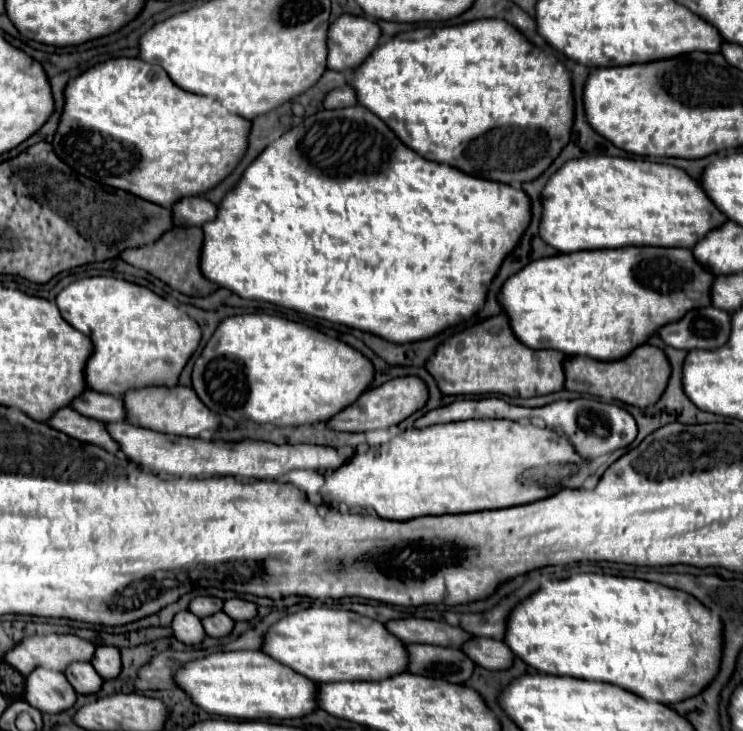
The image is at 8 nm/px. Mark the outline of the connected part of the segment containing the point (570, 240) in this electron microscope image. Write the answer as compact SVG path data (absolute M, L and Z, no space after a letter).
M599 155L599 157L583 157L583 159L573 159L567 161L545 185L543 189L543 221L541 221L541 237L553 245L557 251L561 253L573 253L573 251L583 251L583 249L615 249L615 247L625 247L625 245L657 245L657 247L693 247L697 241L701 241L709 231L721 227L721 223L727 223L727 219L723 219L721 211L715 211L715 205L703 195L703 191L699 191L699 181L689 177L683 169L673 167L673 165L665 163L656 163L647 161L642 158L625 158L625 157L607 157L607 155Z

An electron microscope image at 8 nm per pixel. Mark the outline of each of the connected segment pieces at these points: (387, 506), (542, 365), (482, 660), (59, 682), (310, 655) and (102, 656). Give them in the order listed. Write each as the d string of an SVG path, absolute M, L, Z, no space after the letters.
M507 419L457 421L433 425L425 429L407 429L389 443L365 453L355 453L341 469L325 473L327 481L321 497L331 505L347 505L349 509L371 507L379 517L391 521L409 521L421 515L475 513L485 509L503 509L545 499L559 489L579 489L591 477L589 461L579 457L575 447L551 429L523 425Z
M497 315L443 343L429 359L427 369L445 395L501 393L509 397L539 397L563 389L563 359L565 353L561 351L529 349L515 337L509 317Z
M473 637L471 643L463 647L463 651L481 667L491 671L503 671L513 665L513 655L503 641L487 639L487 637Z
M39 667L27 677L25 701L31 703L31 707L39 709L41 713L49 715L63 713L75 705L75 699L77 699L75 689L59 671Z
M305 609L277 621L269 633L263 651L301 675L319 681L375 681L407 671L405 643L391 635L375 619L341 609Z
M97 647L91 665L103 679L115 679L121 673L121 653L117 647Z

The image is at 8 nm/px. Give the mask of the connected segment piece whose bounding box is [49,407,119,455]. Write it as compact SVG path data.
M63 407L59 409L51 419L49 425L57 431L67 433L69 437L75 437L79 441L85 443L95 443L103 449L107 449L113 455L119 455L119 443L115 443L115 439L111 439L107 435L107 431L103 431L103 427L107 427L105 423L97 421L97 419L89 419L79 415L75 409L71 407Z

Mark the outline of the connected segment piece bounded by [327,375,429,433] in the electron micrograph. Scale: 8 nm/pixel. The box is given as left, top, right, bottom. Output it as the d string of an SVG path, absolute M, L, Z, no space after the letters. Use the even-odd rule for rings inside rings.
M407 375L407 377L397 377L391 379L387 383L383 383L377 389L369 389L365 391L357 403L353 403L351 407L343 409L339 415L335 415L327 425L331 429L339 429L339 431L351 431L351 433L361 433L361 431L373 431L373 429L387 429L391 425L401 423L403 419L407 419L409 415L413 415L415 411L419 411L429 399L427 393L427 385L423 379L415 377L415 375Z

